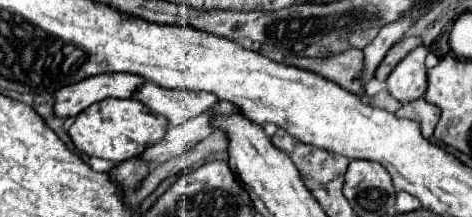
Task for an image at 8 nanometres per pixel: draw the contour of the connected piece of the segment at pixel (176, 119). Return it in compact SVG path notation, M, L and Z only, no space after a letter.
M145 82L135 98L139 98L153 114L161 114L171 126L183 124L207 110L211 110L219 98L211 92L189 92L189 90L167 90L153 82Z

